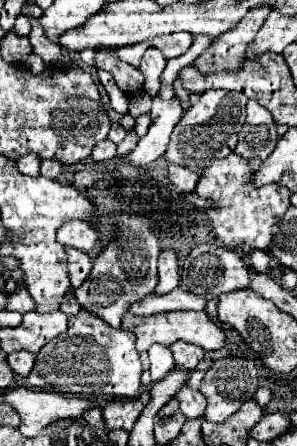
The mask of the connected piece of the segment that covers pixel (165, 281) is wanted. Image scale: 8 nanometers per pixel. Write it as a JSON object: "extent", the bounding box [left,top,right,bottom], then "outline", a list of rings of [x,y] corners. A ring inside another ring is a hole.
{"extent":[155,249,179,293],"outline":[[[165,249],[159,255],[159,283],[155,293],[169,293],[179,285],[179,265],[177,253],[173,249]]]}

